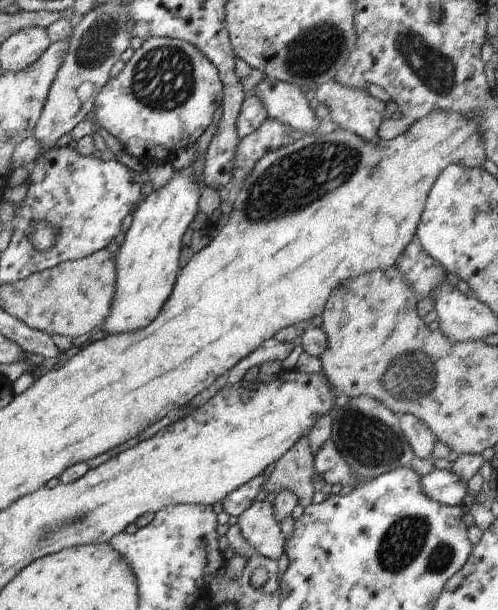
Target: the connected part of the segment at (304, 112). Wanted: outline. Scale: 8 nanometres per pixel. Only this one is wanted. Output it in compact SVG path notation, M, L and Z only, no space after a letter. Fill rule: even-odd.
M264 77L250 95L258 97L270 118L274 118L293 130L312 134L321 121L310 109L309 101L301 88L288 82Z

